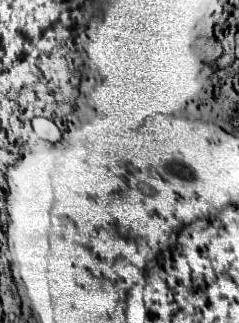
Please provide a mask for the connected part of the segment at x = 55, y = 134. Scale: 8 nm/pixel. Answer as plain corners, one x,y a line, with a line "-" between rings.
37,117
37,119
33,121
33,129
35,129
35,133
37,133
41,139
45,139
45,141
55,143
55,141
61,139
61,131
59,131
57,125
55,125
53,121
49,121
49,119

